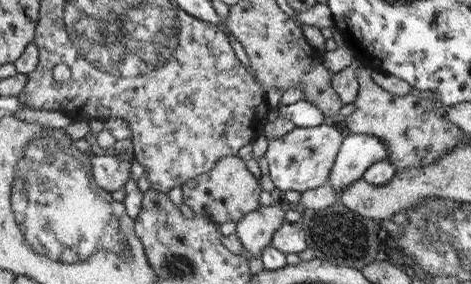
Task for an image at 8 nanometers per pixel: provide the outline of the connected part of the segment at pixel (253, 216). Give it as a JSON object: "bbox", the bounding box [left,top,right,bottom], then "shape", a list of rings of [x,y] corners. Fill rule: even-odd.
{"bbox":[234,203,285,263],"shape":[[[274,203],[268,207],[259,206],[256,211],[240,219],[234,234],[244,247],[242,257],[248,263],[251,259],[261,257],[262,249],[271,245],[274,232],[285,223],[284,205],[280,203]]]}

